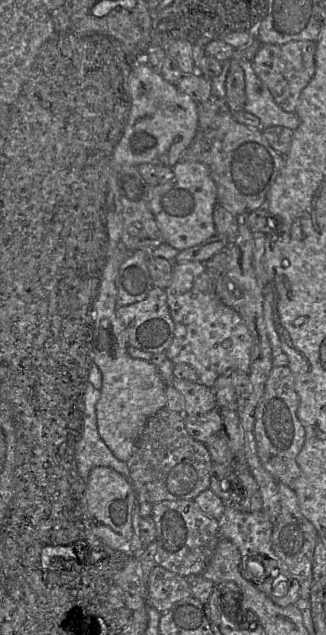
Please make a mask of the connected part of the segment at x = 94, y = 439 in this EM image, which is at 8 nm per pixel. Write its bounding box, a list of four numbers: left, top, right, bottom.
[75,382,130,480]

